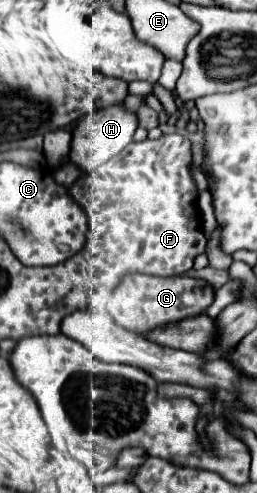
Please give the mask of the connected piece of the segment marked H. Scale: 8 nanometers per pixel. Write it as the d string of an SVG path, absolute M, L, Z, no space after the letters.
M114 103L114 105L106 107L106 109L98 109L98 111L86 115L78 123L78 127L74 129L70 159L76 165L80 165L84 171L94 171L104 161L108 161L116 153L120 153L132 141L132 135L136 131L136 127L138 127L138 115L128 111L124 103Z

